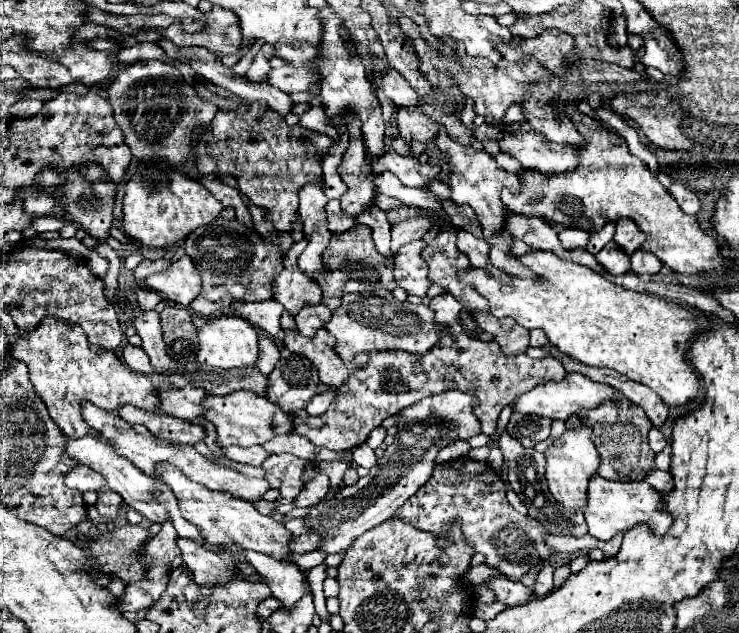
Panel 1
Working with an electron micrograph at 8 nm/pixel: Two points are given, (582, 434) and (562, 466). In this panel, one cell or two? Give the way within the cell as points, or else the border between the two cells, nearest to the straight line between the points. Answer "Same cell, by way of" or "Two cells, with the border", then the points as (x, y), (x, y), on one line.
Same cell, by way of (569, 465)

